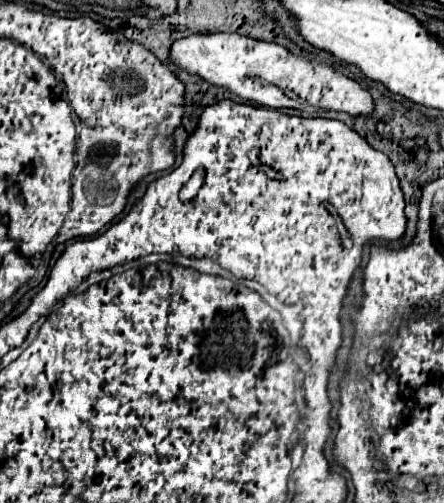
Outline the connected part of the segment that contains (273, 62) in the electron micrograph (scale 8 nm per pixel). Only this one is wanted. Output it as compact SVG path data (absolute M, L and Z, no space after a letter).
M191 34L187 38L175 40L169 50L169 62L187 74L207 80L209 84L231 90L243 100L269 108L297 108L305 112L341 110L351 116L369 114L373 110L369 92L365 92L351 78L333 72L321 62L293 56L279 44L255 40L241 34Z

